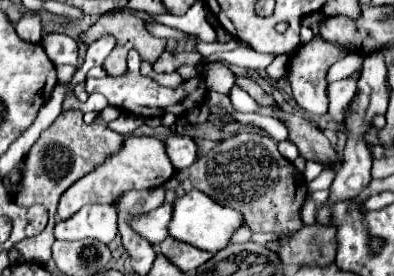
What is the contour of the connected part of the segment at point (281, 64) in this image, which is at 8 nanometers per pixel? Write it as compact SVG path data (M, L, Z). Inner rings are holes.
M278 56L268 68L266 68L266 72L268 72L268 76L270 78L278 78L278 80L286 80L288 78L288 70L286 70L286 56Z

